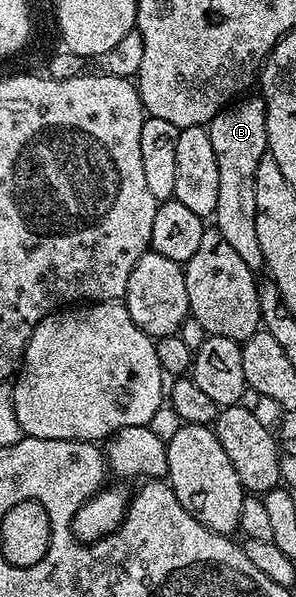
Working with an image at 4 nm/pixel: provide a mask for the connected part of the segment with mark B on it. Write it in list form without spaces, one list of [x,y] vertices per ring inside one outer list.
[[[262,97],[240,99],[230,103],[217,113],[207,125],[213,154],[217,157],[218,192],[213,226],[225,242],[233,247],[251,272],[259,274],[266,264],[257,239],[257,200],[254,193],[254,179],[257,164],[267,154],[268,130],[267,111]]]

